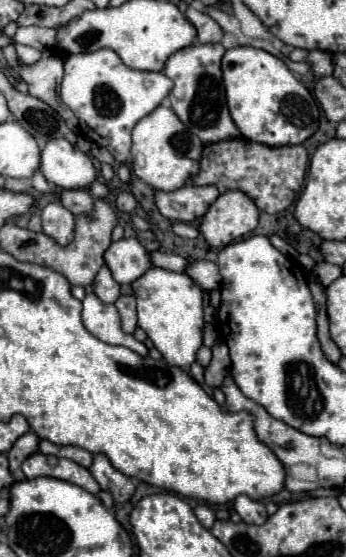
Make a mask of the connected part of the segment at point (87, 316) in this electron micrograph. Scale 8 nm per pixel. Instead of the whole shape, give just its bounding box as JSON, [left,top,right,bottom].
[82,294,148,356]

